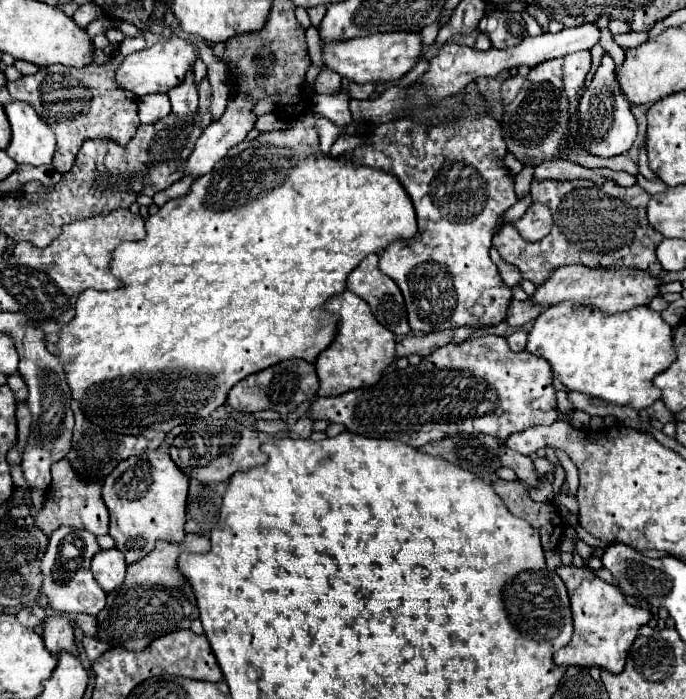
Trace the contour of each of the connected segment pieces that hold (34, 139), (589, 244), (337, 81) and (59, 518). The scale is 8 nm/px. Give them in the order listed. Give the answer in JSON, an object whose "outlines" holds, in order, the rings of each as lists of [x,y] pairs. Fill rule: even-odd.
{"outlines":[[[[11,101],[3,105],[9,125],[11,143],[5,149],[17,163],[43,165],[51,163],[55,153],[55,135],[47,123],[43,123],[37,111],[25,101]]],[[[533,181],[531,199],[533,203],[543,203],[549,207],[553,215],[551,233],[537,243],[529,243],[519,235],[513,223],[505,223],[493,237],[493,245],[501,257],[517,267],[523,279],[529,279],[533,285],[541,283],[541,279],[545,279],[551,269],[571,263],[581,263],[591,269],[633,267],[647,271],[653,277],[661,273],[655,249],[663,241],[663,235],[649,229],[645,207],[651,195],[639,185],[621,187],[615,181],[607,181],[603,185],[587,181]]],[[[323,69],[315,83],[311,85],[311,90],[316,94],[334,94],[341,91],[341,77],[329,69]]],[[[61,459],[51,467],[53,481],[49,485],[49,491],[45,493],[45,503],[37,511],[35,525],[49,537],[57,527],[67,525],[73,529],[85,529],[93,535],[105,535],[109,529],[109,511],[101,499],[101,483],[81,483],[77,475],[73,475],[69,463]]]]}

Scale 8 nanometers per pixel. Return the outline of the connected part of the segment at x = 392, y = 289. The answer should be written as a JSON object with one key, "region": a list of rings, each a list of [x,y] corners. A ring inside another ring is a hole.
{"region":[[[375,253],[367,255],[347,277],[347,289],[369,303],[375,319],[383,327],[403,337],[409,333],[403,295],[397,283],[379,271],[377,259]]]}

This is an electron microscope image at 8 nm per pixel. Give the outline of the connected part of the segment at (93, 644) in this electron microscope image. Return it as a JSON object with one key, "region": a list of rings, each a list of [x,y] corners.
{"region":[[[83,637],[83,647],[85,647],[85,653],[89,657],[89,661],[93,663],[101,653],[105,653],[109,649],[107,643],[101,643],[99,639],[95,637]]]}

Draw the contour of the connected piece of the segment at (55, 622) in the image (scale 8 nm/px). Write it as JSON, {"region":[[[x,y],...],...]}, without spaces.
{"region":[[[49,617],[45,621],[43,641],[45,641],[45,647],[53,655],[61,655],[63,651],[77,655],[75,637],[73,637],[73,623],[69,617]]]}

